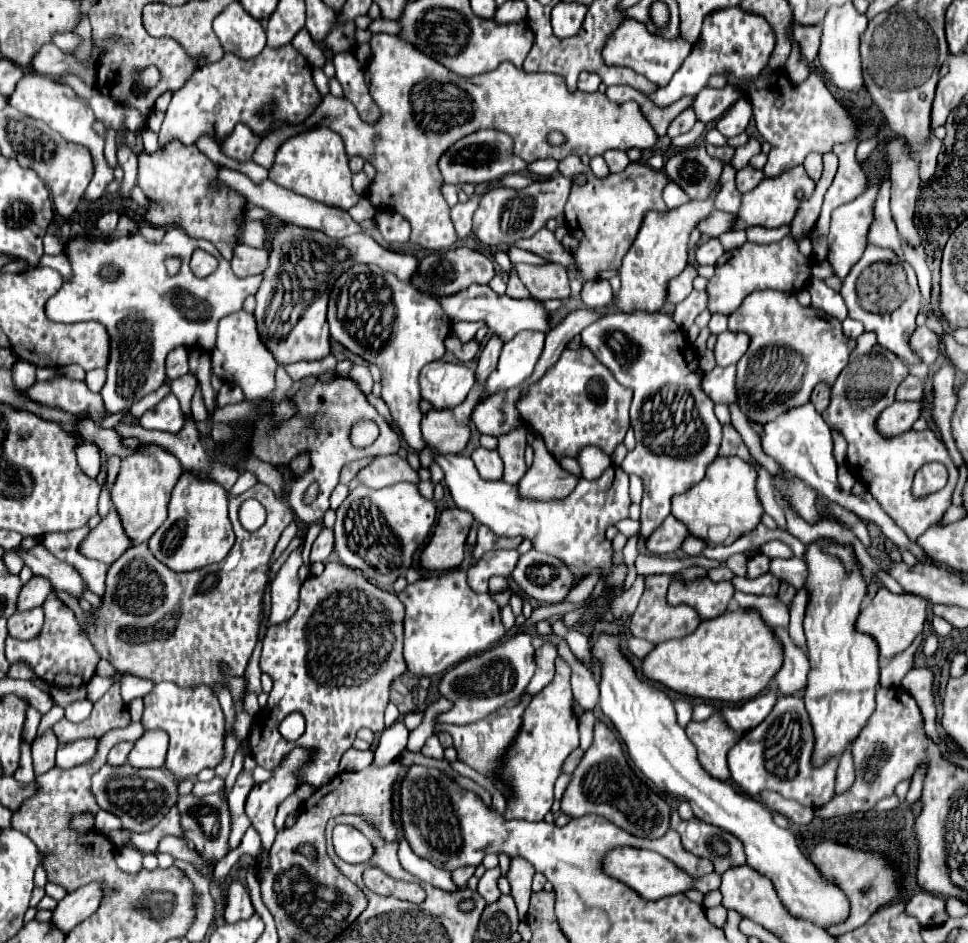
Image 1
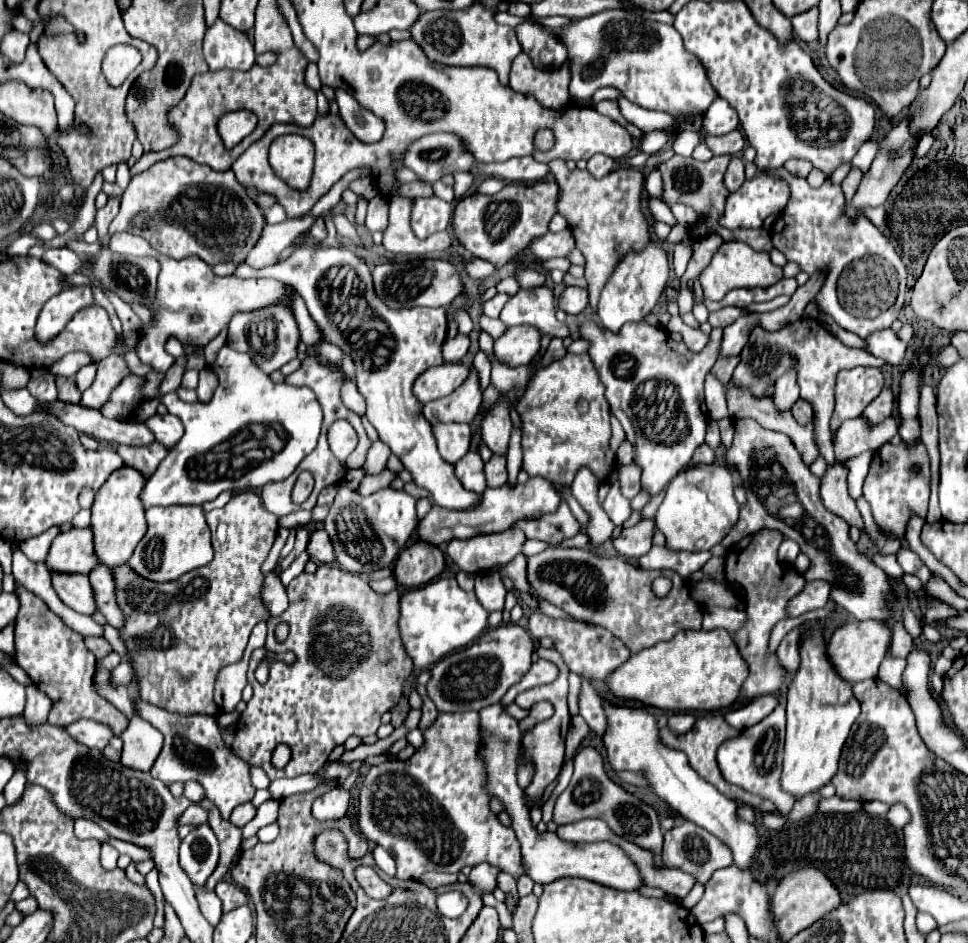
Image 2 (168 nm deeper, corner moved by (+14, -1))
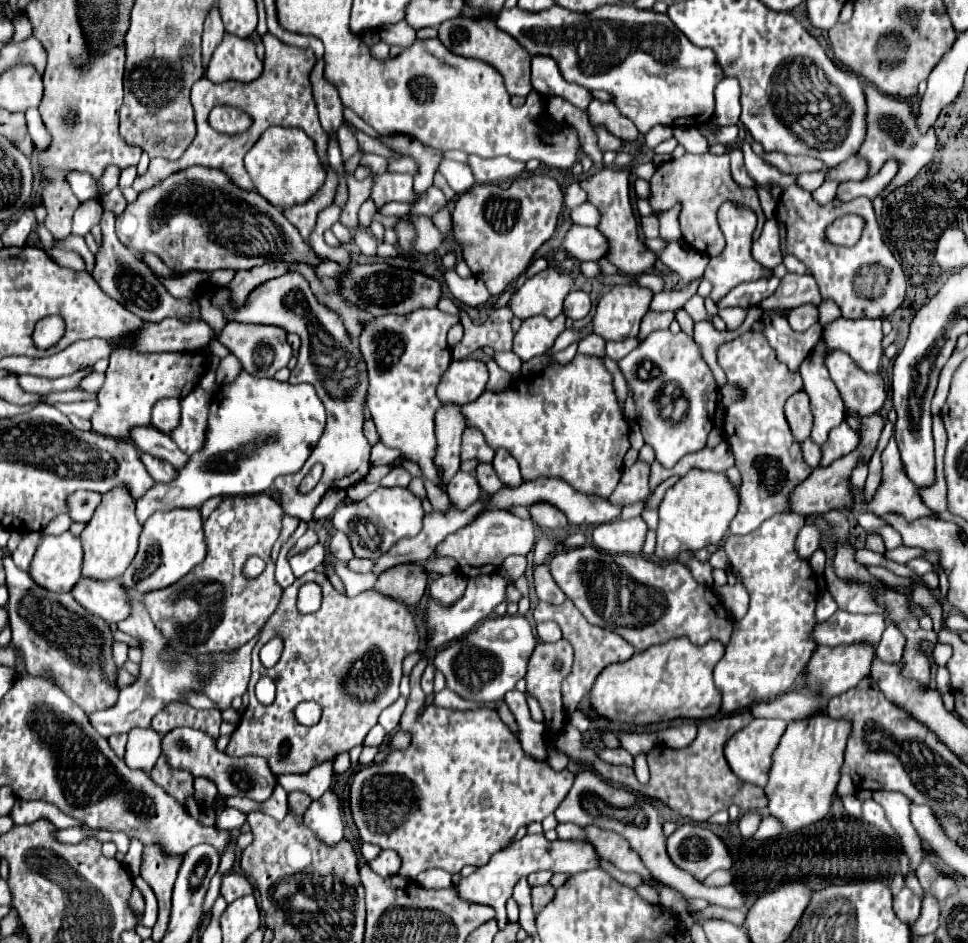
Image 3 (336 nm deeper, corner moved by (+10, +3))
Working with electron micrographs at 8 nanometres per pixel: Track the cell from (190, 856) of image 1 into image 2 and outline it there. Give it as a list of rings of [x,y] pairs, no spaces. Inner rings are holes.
[[[204,886],[196,888],[196,898],[198,898],[198,904],[200,904],[204,918],[210,922],[210,926],[216,926],[220,922],[220,916],[222,916],[220,898],[214,892],[204,890]]]

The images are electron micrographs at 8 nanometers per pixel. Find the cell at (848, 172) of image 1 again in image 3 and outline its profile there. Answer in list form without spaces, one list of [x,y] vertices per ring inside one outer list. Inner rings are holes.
[[[750,140],[742,144],[744,152],[744,164],[752,180],[756,180],[760,186],[778,186],[782,188],[782,194],[778,198],[776,208],[776,220],[780,224],[780,248],[784,256],[796,256],[808,272],[816,278],[816,284],[820,288],[820,294],[824,300],[832,298],[844,318],[856,320],[856,318],[888,318],[894,310],[900,308],[906,296],[908,288],[908,276],[904,274],[902,264],[894,258],[890,244],[886,242],[884,228],[880,218],[874,212],[874,206],[868,198],[856,198],[850,202],[842,202],[840,198],[834,198],[828,204],[818,204],[812,194],[798,186],[796,174],[784,174],[776,166],[768,164],[762,156],[754,154],[750,148]],[[846,214],[860,214],[866,218],[866,230],[860,238],[860,242],[852,248],[838,246],[828,242],[826,228]]]

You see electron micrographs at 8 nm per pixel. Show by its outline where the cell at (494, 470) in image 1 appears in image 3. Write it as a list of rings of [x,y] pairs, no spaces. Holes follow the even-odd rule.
[[[464,470],[456,472],[456,476],[448,482],[446,492],[450,496],[450,502],[460,508],[470,506],[472,502],[476,502],[482,496],[482,488],[480,488],[474,472],[464,472]]]

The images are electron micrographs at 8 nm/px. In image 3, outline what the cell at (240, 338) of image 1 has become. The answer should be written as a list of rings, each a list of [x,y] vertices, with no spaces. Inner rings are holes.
[[[242,370],[238,378],[216,390],[206,424],[204,446],[176,470],[172,482],[156,482],[140,500],[136,516],[144,524],[158,510],[200,508],[212,496],[246,496],[266,492],[278,476],[296,474],[318,444],[326,426],[326,410],[314,386],[256,378]]]

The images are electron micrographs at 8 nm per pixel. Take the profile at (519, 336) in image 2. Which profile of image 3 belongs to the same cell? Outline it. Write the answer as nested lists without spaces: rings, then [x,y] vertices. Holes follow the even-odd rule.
[[[564,314],[554,320],[548,320],[546,316],[526,318],[520,330],[514,334],[514,352],[520,356],[520,360],[530,360],[534,356],[546,354],[558,334],[566,330],[564,320]]]

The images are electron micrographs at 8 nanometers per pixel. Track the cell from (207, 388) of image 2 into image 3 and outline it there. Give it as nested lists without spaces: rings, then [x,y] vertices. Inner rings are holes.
[[[196,386],[180,400],[180,424],[168,434],[184,454],[194,454],[204,442],[204,422],[208,418],[208,402],[212,394]]]

